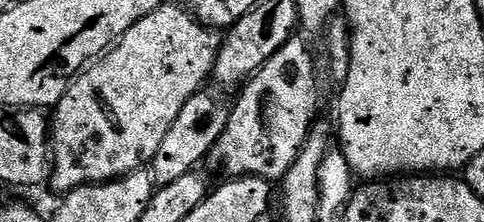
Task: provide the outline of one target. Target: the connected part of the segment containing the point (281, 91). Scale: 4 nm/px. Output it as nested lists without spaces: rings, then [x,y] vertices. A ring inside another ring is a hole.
[[[299,37],[289,39],[286,45],[282,45],[282,49],[278,49],[278,53],[274,53],[274,57],[270,57],[270,61],[266,61],[266,65],[260,68],[260,70],[244,84],[242,90],[239,92],[239,95],[240,100],[238,100],[236,104],[234,102],[231,104],[228,124],[222,133],[222,137],[218,137],[218,141],[212,146],[212,154],[210,156],[211,162],[216,162],[217,165],[225,171],[225,176],[228,177],[257,175],[260,179],[266,179],[269,181],[283,180],[284,174],[290,169],[290,165],[294,165],[294,161],[298,157],[298,153],[306,141],[308,132],[312,129],[314,117],[316,117],[312,115],[316,115],[320,111],[320,75],[316,72],[316,59],[312,56],[311,49],[308,48],[307,45],[299,39]]]

